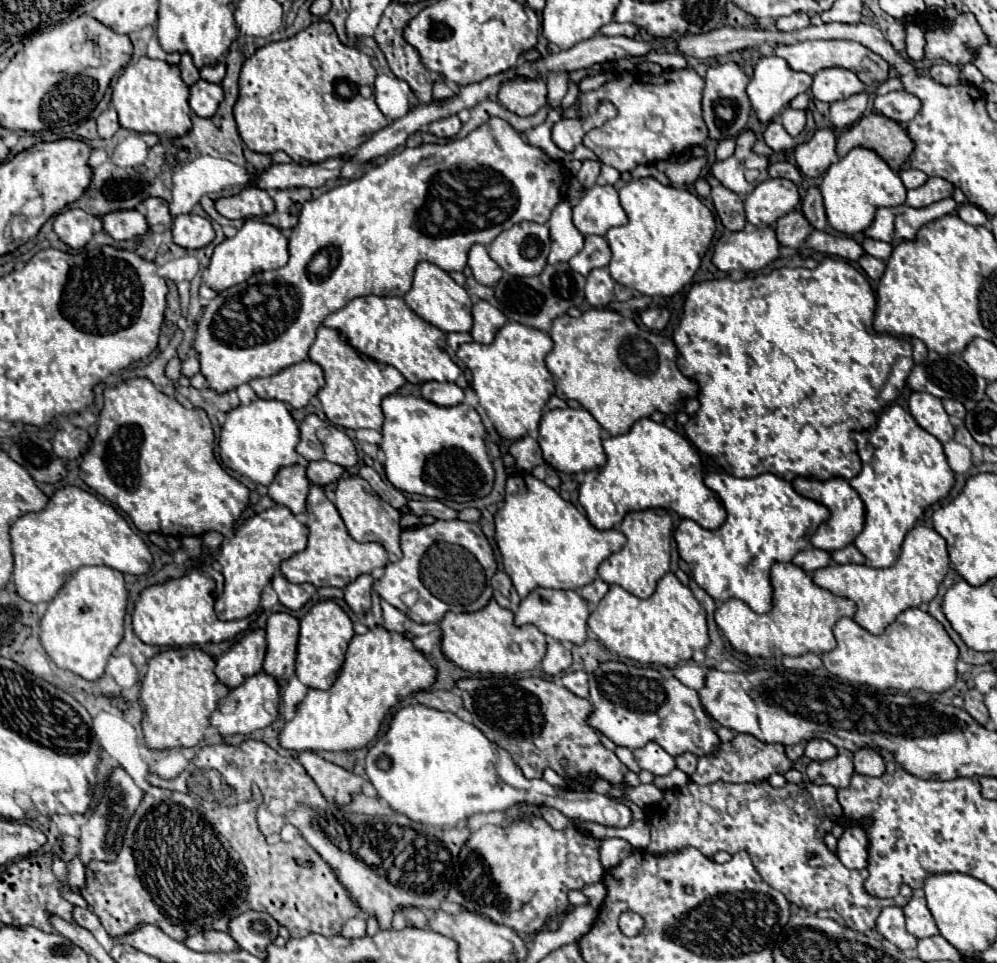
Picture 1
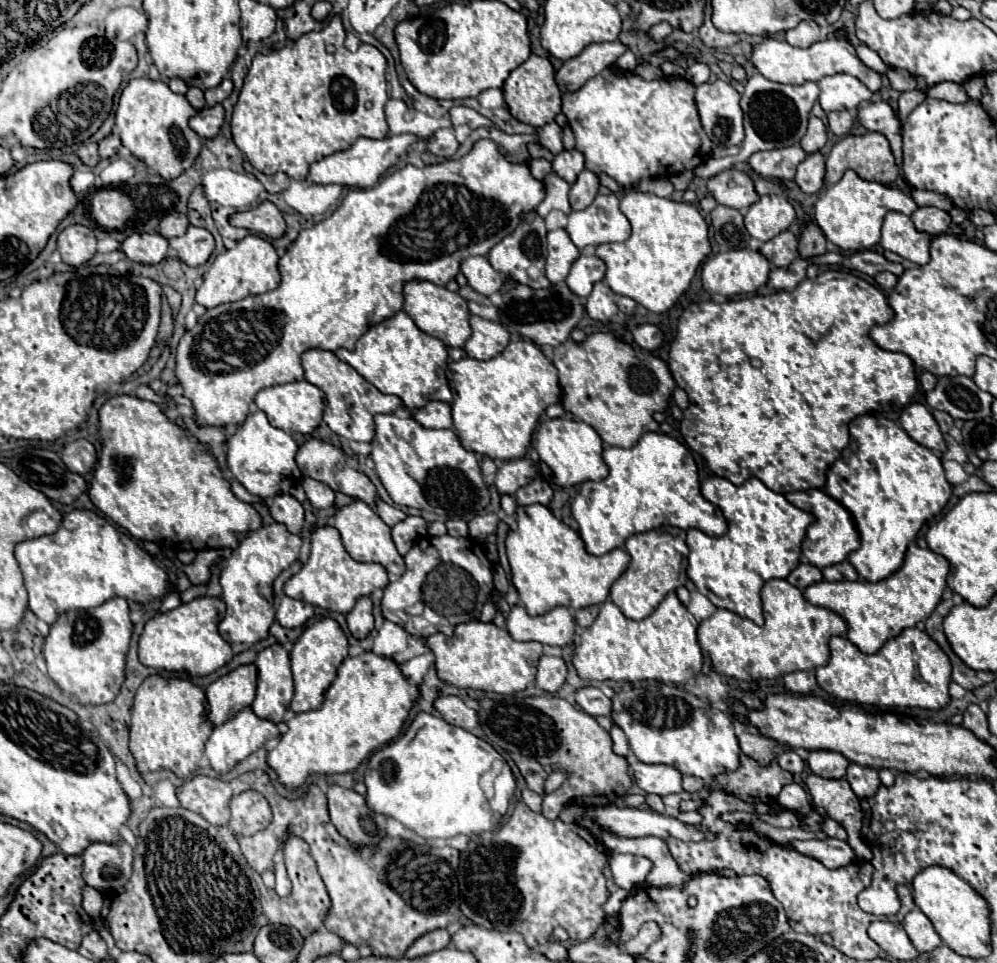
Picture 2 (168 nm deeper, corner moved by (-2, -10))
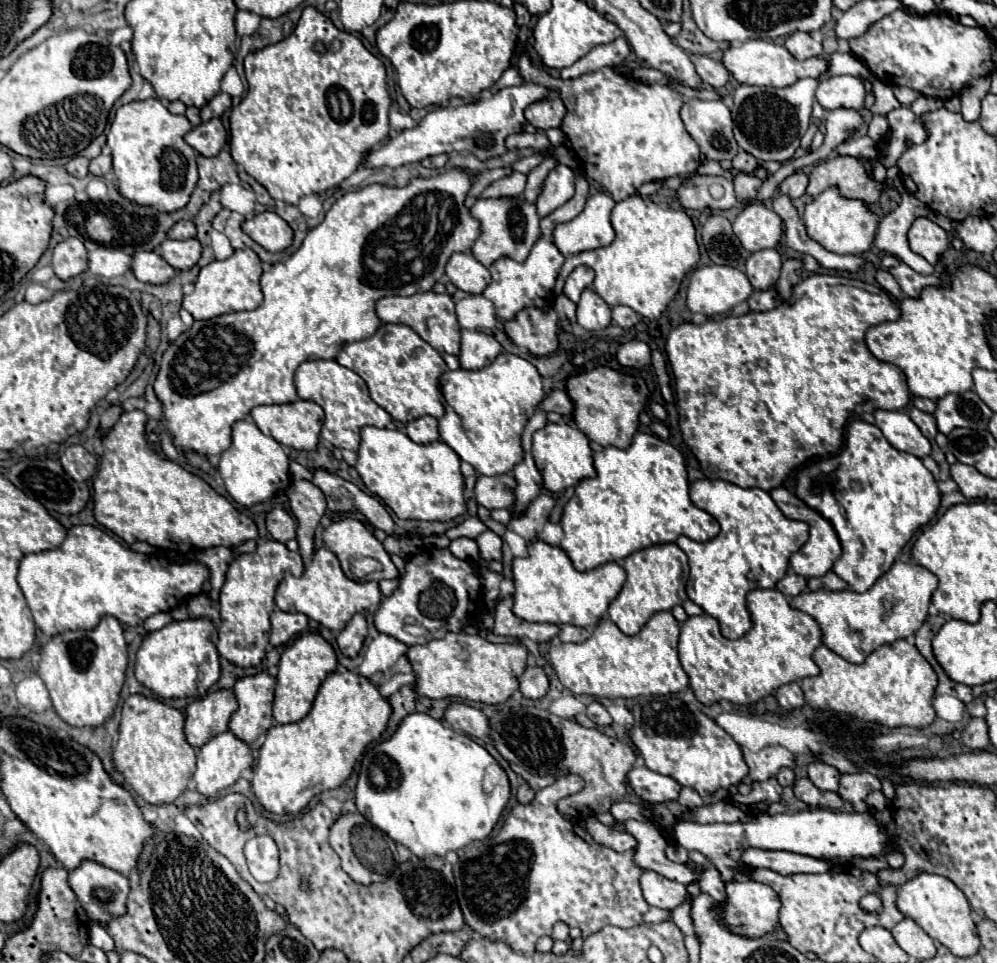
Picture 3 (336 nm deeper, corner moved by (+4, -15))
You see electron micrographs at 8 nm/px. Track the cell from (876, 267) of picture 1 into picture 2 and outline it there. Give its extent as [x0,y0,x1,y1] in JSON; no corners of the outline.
[874,272,898,290]

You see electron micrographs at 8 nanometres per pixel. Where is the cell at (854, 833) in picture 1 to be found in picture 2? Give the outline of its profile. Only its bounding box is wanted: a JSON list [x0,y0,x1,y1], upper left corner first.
[790,838,856,868]

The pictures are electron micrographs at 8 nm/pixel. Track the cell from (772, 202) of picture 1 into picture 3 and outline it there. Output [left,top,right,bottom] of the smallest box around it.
[732,203,782,253]

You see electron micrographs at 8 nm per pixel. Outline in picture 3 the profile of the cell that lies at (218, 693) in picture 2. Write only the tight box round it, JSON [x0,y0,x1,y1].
[184,691,238,749]

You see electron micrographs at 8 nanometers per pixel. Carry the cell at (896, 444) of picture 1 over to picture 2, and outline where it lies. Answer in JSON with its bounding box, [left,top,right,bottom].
[824,416,952,582]

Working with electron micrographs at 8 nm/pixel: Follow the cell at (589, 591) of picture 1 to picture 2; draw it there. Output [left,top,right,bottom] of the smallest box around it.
[574,606,600,626]

